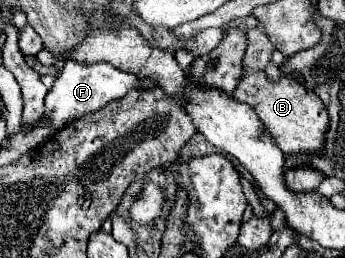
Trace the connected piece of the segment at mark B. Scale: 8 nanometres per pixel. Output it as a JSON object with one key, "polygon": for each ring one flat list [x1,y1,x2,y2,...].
{"polygon":[[245,71,241,83,233,91,233,99,255,109,259,121,265,127,265,133,269,133,269,137,285,155,299,151,313,153,313,149,321,147,321,137,325,137,325,129,329,125,325,105,303,85,289,81,287,77,281,77,279,83,269,83,263,71]]}

